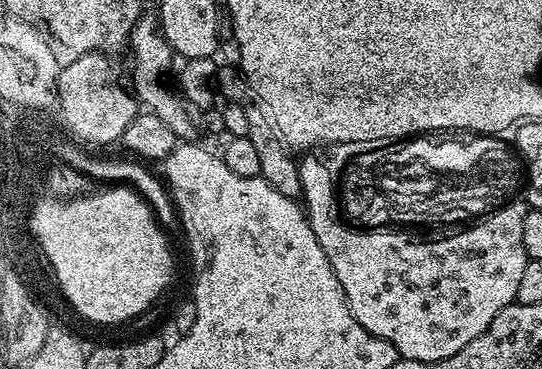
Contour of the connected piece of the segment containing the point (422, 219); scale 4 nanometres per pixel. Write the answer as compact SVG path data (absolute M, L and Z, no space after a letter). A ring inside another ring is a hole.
M408 137L398 141L383 141L378 145L368 146L366 149L360 150L360 153L355 153L350 156L353 165L346 162L342 164L340 174L337 179L337 203L341 208L342 214L346 216L352 224L358 225L363 229L383 229L388 225L415 225L411 223L435 223L438 219L455 219L458 215L475 215L471 217L482 217L492 211L496 211L498 207L504 203L516 198L515 190L520 190L521 187L521 159L518 154L507 143L502 143L504 140L499 137L467 137L462 143L462 138L447 137L444 143L434 143L434 138L431 137Z

